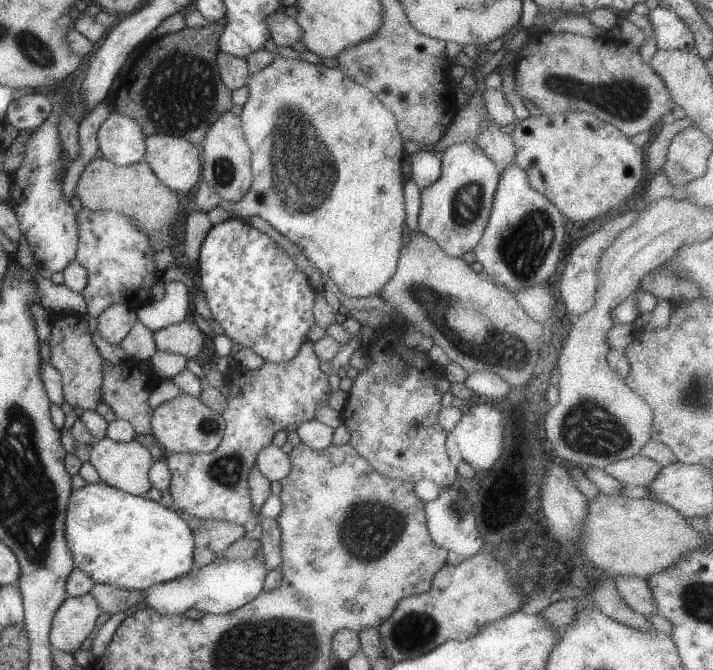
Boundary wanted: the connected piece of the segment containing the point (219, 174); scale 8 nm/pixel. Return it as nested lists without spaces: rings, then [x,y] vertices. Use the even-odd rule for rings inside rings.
[[[230,111],[222,112],[217,120],[207,129],[203,140],[200,142],[201,176],[203,181],[210,186],[222,200],[237,202],[247,192],[252,181],[250,169],[250,148],[241,132],[239,116]]]

